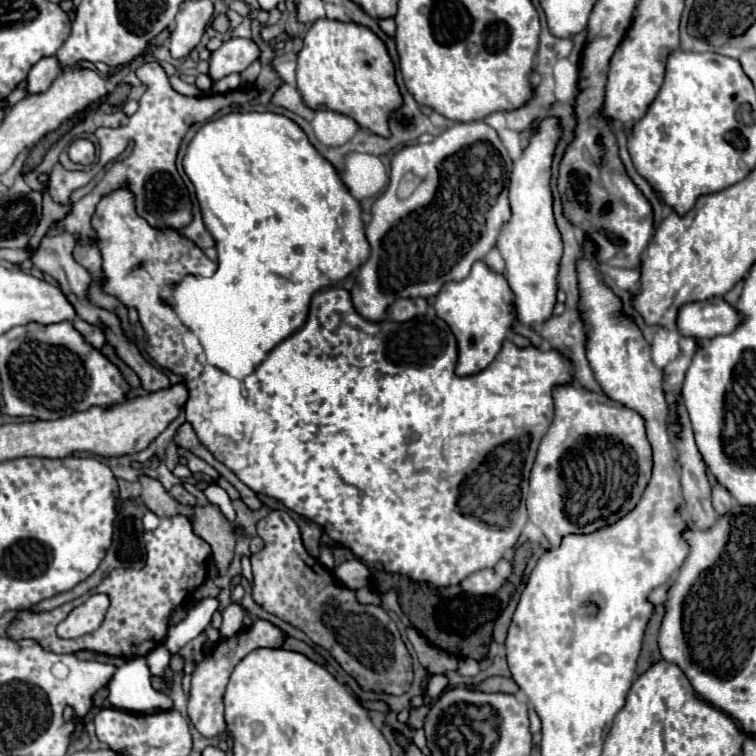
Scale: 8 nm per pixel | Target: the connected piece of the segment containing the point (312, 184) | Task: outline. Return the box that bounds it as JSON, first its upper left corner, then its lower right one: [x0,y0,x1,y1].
[160,112,368,378]

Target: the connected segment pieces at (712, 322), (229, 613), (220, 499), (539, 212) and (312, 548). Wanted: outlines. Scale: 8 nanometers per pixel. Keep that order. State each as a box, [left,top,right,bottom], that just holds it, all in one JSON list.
[[676,298,742,340],[220,606,244,638],[204,486,236,522],[496,116,562,326],[300,520,322,556]]

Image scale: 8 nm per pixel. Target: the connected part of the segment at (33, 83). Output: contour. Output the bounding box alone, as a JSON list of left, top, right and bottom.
[26,58,60,94]

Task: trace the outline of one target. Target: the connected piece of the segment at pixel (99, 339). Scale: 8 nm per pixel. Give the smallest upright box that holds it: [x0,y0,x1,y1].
[72,318,106,348]

